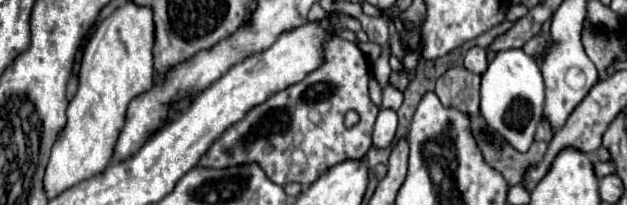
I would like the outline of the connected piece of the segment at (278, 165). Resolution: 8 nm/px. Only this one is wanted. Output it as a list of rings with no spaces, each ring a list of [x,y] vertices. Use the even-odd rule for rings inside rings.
[[[332,37],[324,45],[324,63],[308,73],[300,83],[278,91],[268,97],[264,103],[252,107],[248,115],[228,127],[216,143],[200,157],[202,167],[234,167],[242,163],[260,163],[268,179],[278,185],[290,181],[300,183],[302,187],[312,185],[324,169],[346,161],[366,157],[372,145],[372,129],[378,117],[378,107],[368,97],[368,61],[358,45]],[[346,111],[358,111],[360,123],[352,129],[344,127]],[[304,149],[304,159],[296,161],[294,151]],[[296,163],[296,165],[294,165]],[[294,167],[298,173],[294,173]]]

